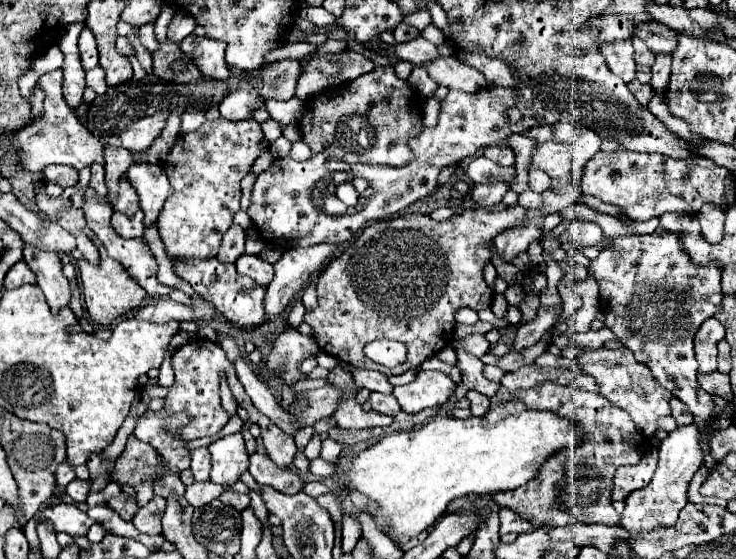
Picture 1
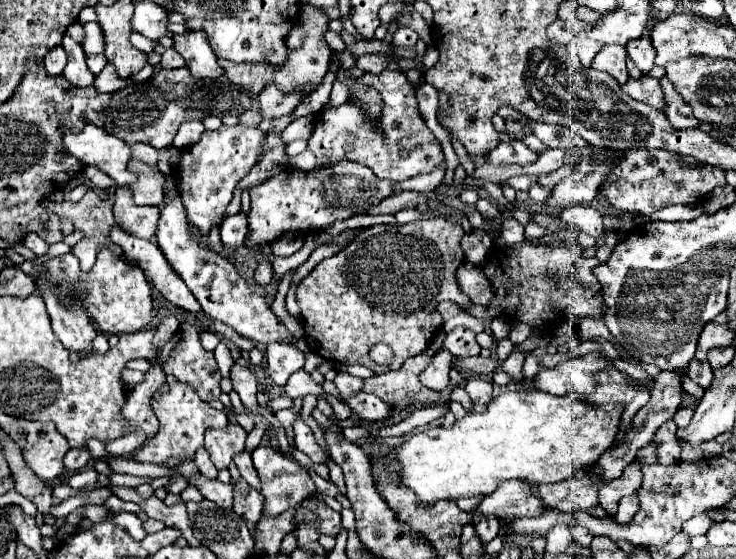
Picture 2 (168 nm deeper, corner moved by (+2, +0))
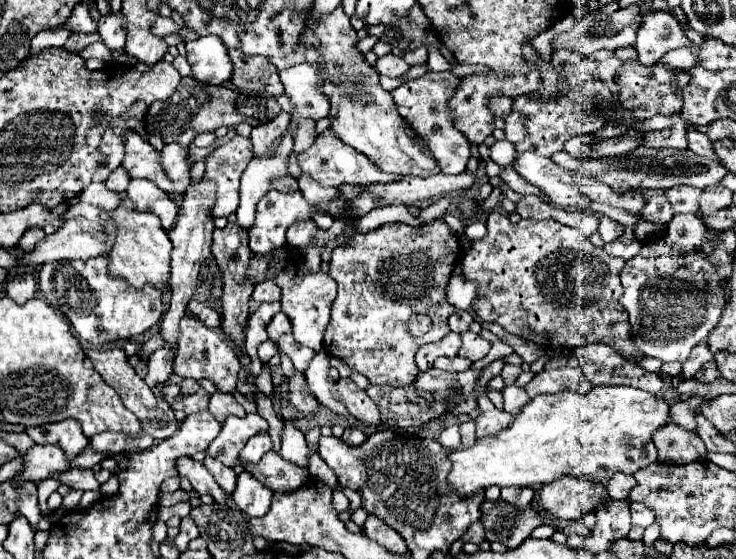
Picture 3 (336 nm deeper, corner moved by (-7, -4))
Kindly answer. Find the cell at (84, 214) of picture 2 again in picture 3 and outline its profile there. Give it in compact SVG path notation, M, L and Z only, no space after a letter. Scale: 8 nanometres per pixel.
M129 199L121 201L121 205L115 211L103 211L95 205L87 205L87 203L79 203L73 209L69 209L65 213L65 217L87 217L93 221L107 221L107 219L115 219L117 223L117 237L115 237L115 245L109 251L109 271L113 277L123 277L127 279L133 287L141 289L145 283L153 283L153 287L157 289L165 289L169 287L169 259L171 259L171 243L167 233L161 227L161 221L157 219L157 215L153 213L141 213L141 211L133 211L133 205L129 203Z

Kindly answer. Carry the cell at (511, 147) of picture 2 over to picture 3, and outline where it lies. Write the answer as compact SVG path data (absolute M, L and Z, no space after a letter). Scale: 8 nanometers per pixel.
M527 151L515 159L513 167L525 181L543 189L553 205L561 209L579 209L579 211L591 209L589 207L591 199L579 191L573 171L559 167L551 159Z

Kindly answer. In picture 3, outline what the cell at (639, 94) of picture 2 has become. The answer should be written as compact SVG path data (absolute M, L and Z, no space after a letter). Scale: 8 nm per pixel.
M637 59L625 61L621 65L621 71L617 71L619 103L629 109L637 119L649 119L653 115L671 115L675 111L681 111L681 95L677 95L677 87L681 87L685 81L677 77L677 71L679 69L667 69L663 63L647 67Z

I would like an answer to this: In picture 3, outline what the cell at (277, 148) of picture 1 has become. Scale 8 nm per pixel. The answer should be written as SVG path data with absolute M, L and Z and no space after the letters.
M301 119L301 127L293 131L293 143L295 143L295 153L305 151L313 141L315 141L315 121L313 119Z

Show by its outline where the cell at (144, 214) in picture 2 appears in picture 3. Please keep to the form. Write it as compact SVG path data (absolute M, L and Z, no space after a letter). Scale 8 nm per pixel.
M131 179L127 187L127 195L135 203L137 211L155 213L161 219L165 231L173 227L179 209L175 201L171 201L169 195L161 191L155 183L149 183L149 179Z

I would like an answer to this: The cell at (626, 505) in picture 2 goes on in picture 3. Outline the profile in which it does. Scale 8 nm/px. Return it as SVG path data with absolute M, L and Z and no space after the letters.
M631 503L631 523L635 527L649 527L651 523L655 523L655 515L649 507L645 507L643 503Z

